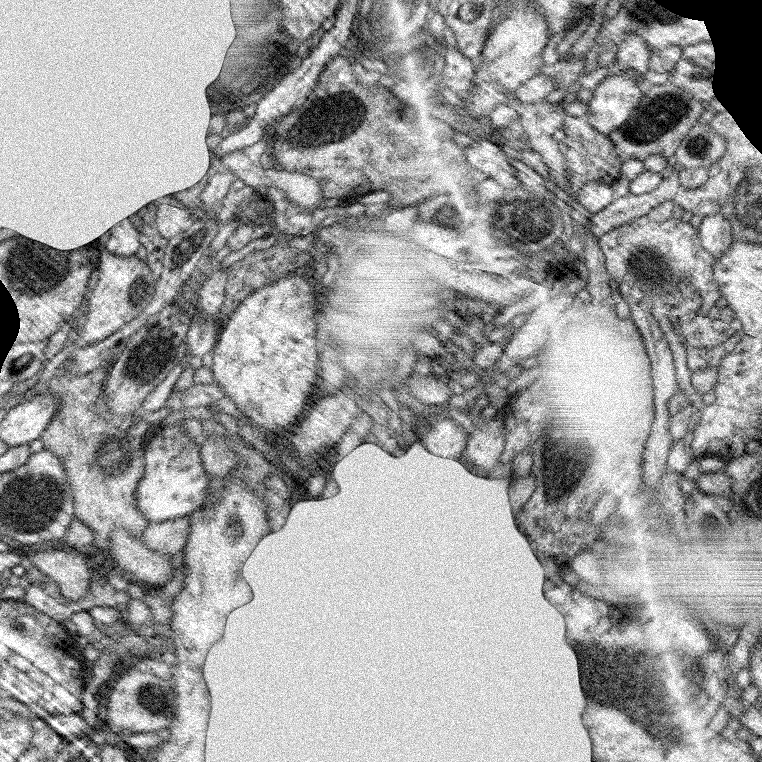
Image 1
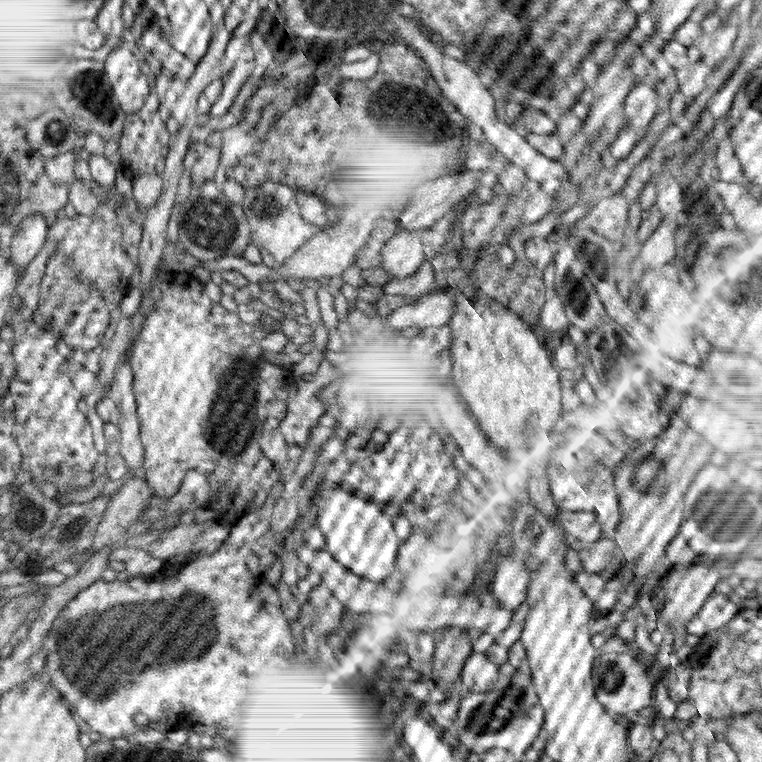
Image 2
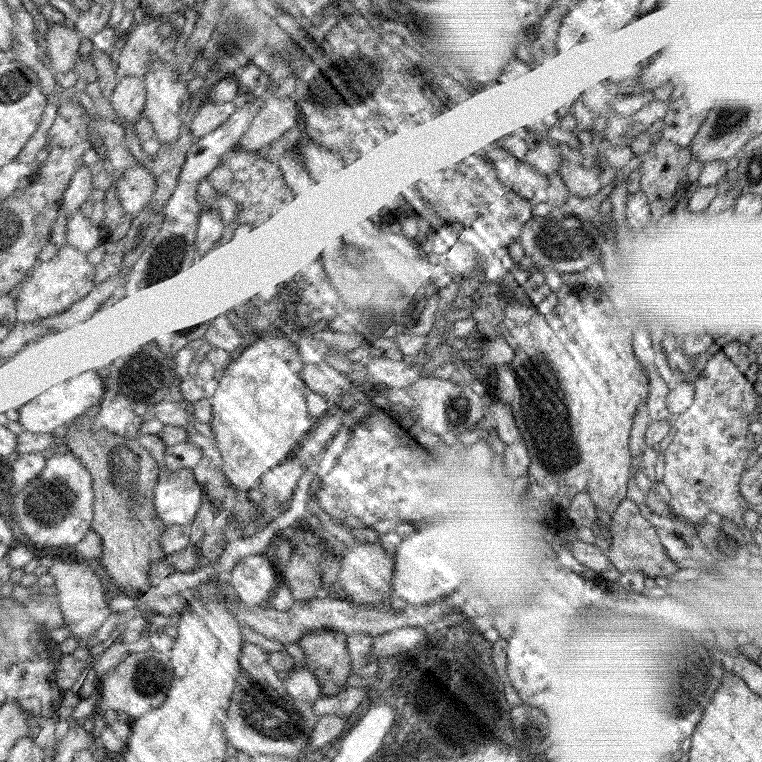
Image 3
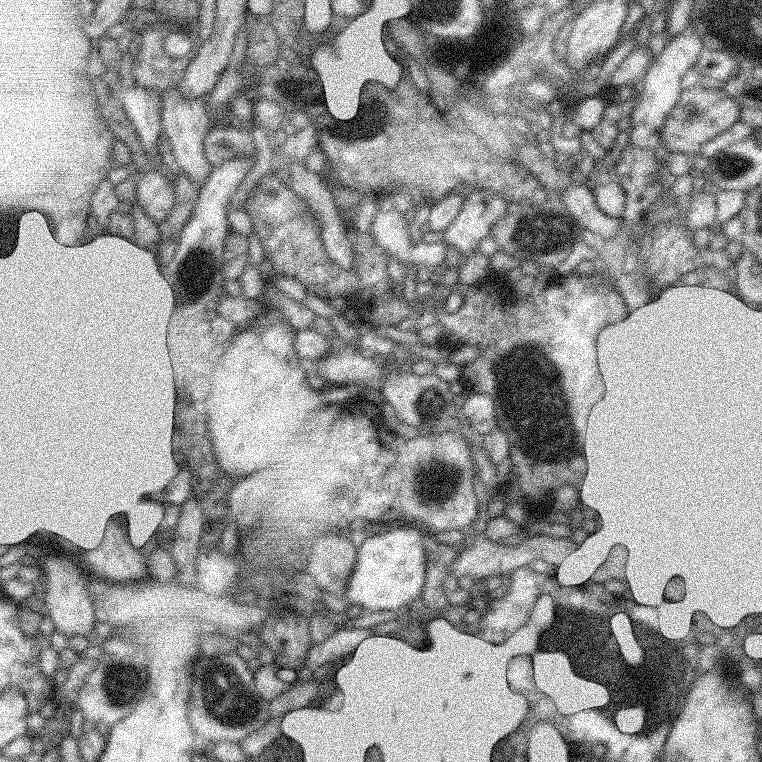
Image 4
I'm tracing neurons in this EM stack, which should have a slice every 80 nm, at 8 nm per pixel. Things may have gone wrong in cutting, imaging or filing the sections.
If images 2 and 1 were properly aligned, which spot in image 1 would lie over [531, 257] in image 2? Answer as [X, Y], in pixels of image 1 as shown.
[240, 252]

